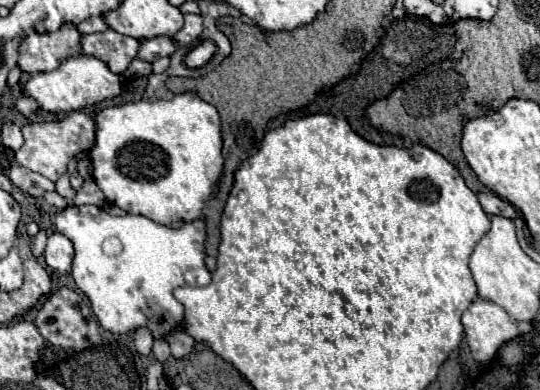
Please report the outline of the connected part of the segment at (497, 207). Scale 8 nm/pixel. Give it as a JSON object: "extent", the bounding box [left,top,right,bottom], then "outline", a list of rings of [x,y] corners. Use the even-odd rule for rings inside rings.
{"extent":[477,192,517,220],"outline":[[[481,192],[477,196],[479,196],[479,202],[481,202],[481,206],[483,206],[483,210],[487,214],[499,214],[499,216],[505,216],[505,218],[511,218],[511,220],[517,216],[515,206],[511,206],[507,200],[499,198],[497,194],[493,194],[493,192]]]}

